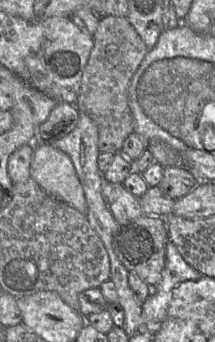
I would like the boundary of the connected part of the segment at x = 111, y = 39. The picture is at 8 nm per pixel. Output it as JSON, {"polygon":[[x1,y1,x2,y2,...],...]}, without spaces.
{"polygon":[[120,16,101,17,93,35,93,42,92,51,82,74,81,86,75,106,80,113,88,115,97,125,99,152,117,153,121,152,124,140,134,132,134,117,128,102,129,85,149,48,127,17]]}

